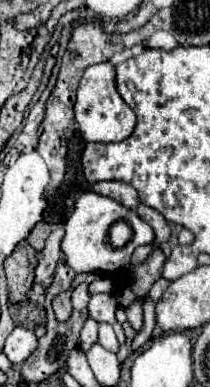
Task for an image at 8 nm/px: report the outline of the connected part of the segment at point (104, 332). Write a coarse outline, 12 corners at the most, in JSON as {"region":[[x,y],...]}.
{"region":[[100,324],[102,346],[110,346],[112,352],[118,352],[120,342],[110,324]]}

